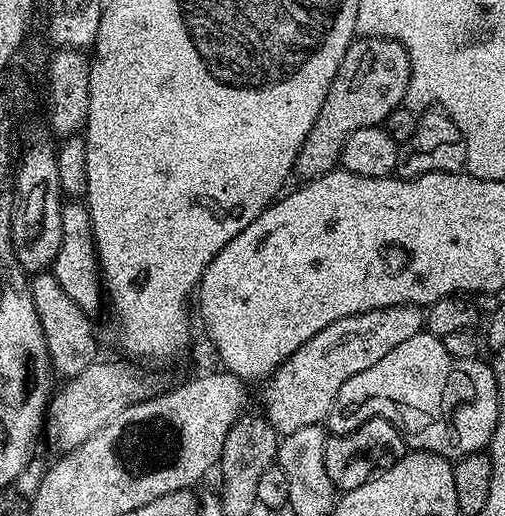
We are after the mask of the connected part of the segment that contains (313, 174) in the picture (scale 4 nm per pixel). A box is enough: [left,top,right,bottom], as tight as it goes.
[294,38,411,180]

